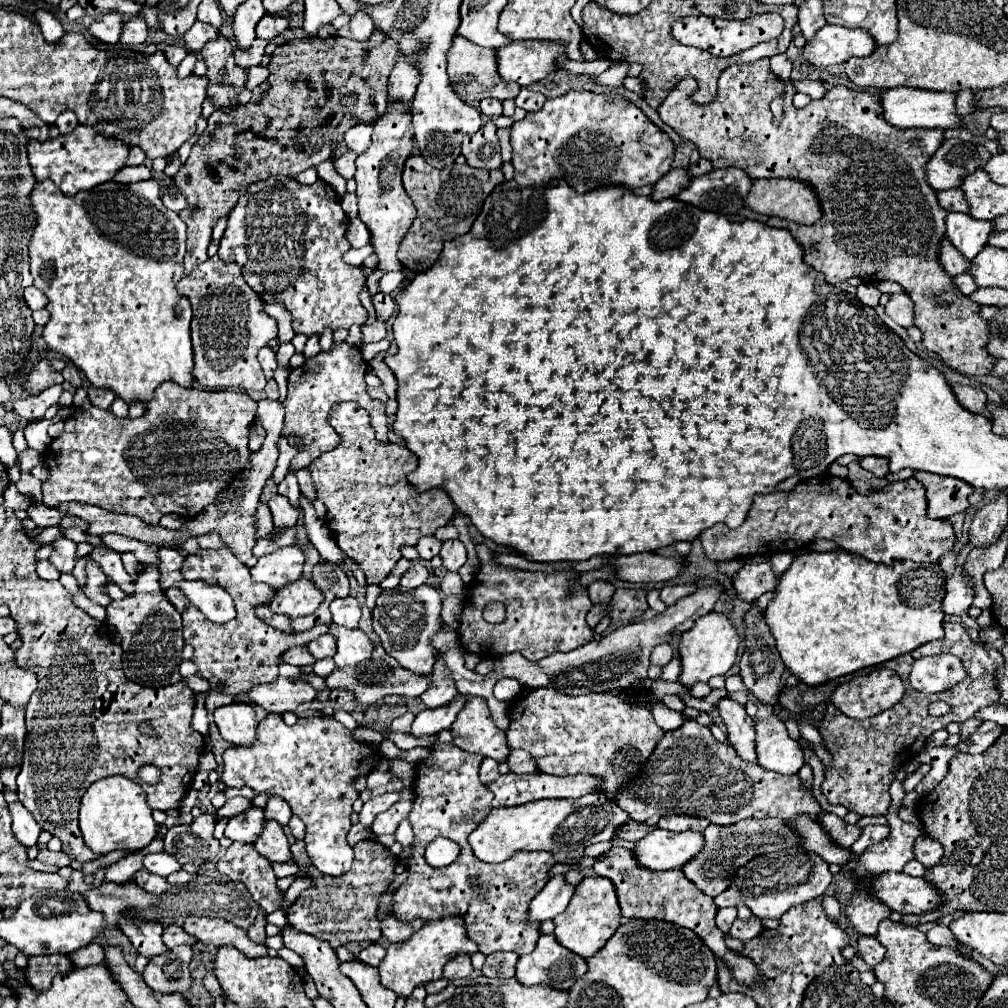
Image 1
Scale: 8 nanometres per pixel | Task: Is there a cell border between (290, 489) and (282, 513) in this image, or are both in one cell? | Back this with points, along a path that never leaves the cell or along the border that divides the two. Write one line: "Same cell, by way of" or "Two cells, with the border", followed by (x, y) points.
Two cells, with the border (278, 493), (281, 496), (285, 495), (285, 498), (287, 498), (287, 500), (289, 500), (289, 502), (298, 511), (301, 512)

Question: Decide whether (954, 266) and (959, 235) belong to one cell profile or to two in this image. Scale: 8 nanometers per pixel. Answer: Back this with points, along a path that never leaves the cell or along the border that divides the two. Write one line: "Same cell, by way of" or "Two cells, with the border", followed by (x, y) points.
Two cells, with the border (945, 237), (947, 237), (953, 243), (953, 246), (956, 246), (959, 249), (959, 252), (961, 252), (961, 254), (965, 257), (965, 260), (971, 263)

